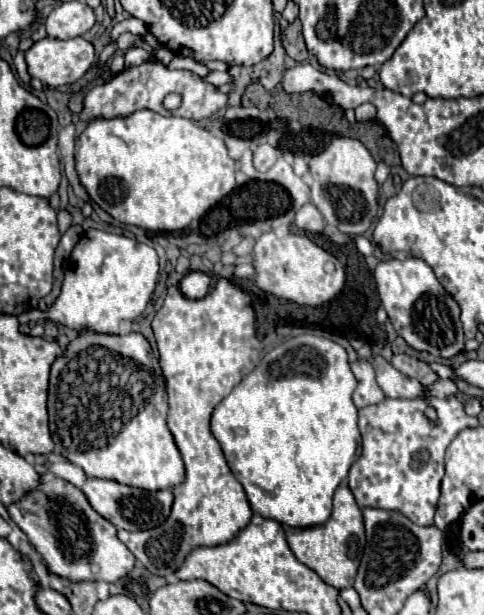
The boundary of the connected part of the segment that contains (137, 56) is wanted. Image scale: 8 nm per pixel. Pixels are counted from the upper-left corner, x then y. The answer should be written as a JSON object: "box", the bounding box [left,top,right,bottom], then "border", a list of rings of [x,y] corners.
{"box":[124,46,148,68],"border":[[[132,46],[132,48],[124,54],[124,58],[126,58],[126,68],[130,68],[130,66],[136,66],[136,64],[142,64],[144,60],[148,60],[148,52],[146,52],[144,48]]]}

